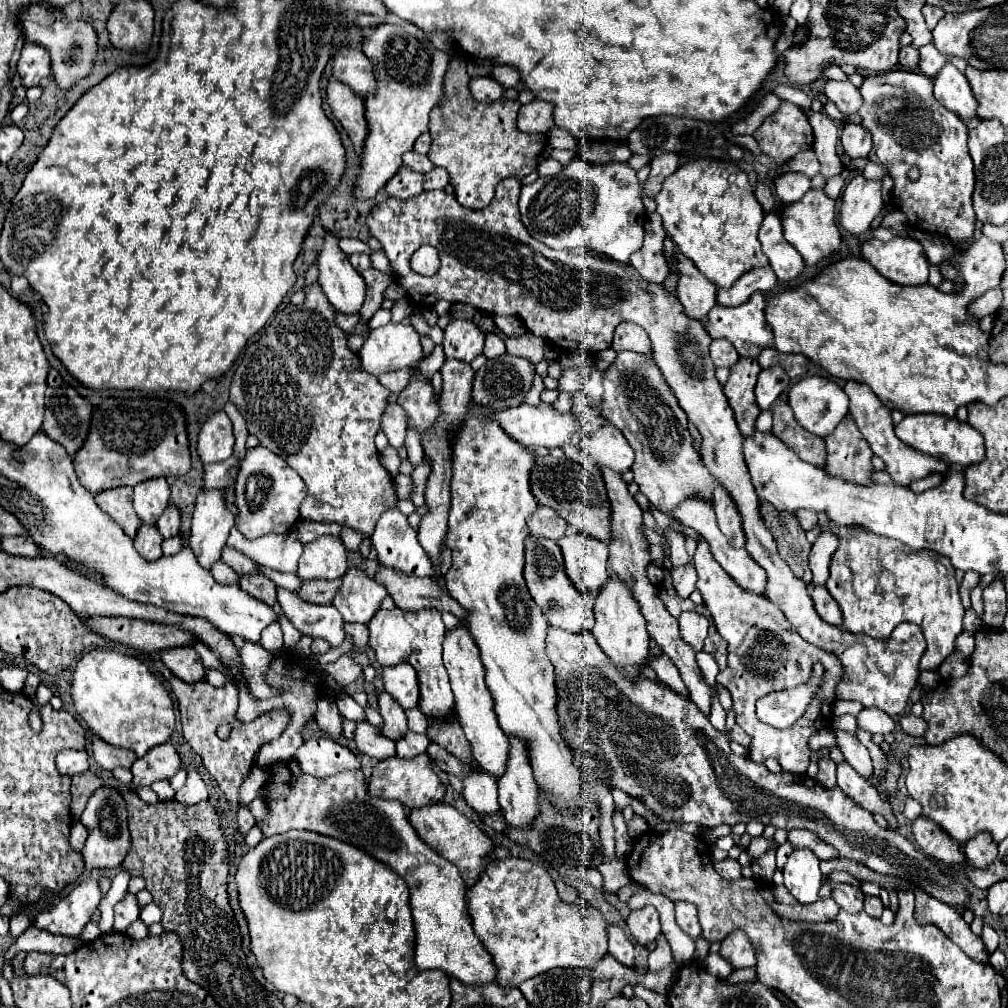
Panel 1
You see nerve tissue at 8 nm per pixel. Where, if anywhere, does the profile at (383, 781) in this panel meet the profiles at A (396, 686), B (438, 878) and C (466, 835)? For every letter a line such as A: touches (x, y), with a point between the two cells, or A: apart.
A: apart
B: touches (386, 798)
C: touches (424, 805)

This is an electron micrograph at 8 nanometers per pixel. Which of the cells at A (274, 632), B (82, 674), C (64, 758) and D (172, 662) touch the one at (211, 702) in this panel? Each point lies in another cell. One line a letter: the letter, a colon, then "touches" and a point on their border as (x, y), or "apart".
A: apart
B: touches (166, 684)
C: apart
D: touches (177, 676)

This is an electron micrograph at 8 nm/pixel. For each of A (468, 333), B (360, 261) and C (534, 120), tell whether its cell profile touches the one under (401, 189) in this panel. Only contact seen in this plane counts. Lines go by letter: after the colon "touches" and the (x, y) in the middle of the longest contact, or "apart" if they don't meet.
A: apart
B: apart
C: apart

